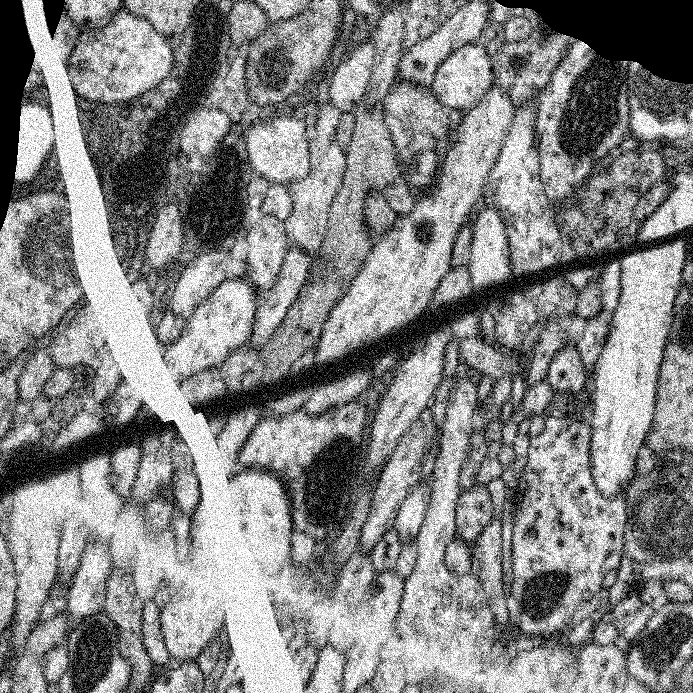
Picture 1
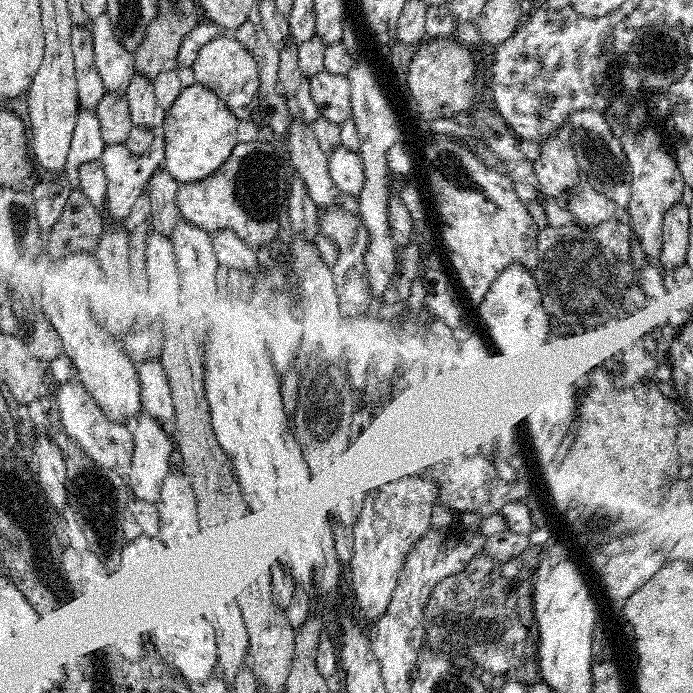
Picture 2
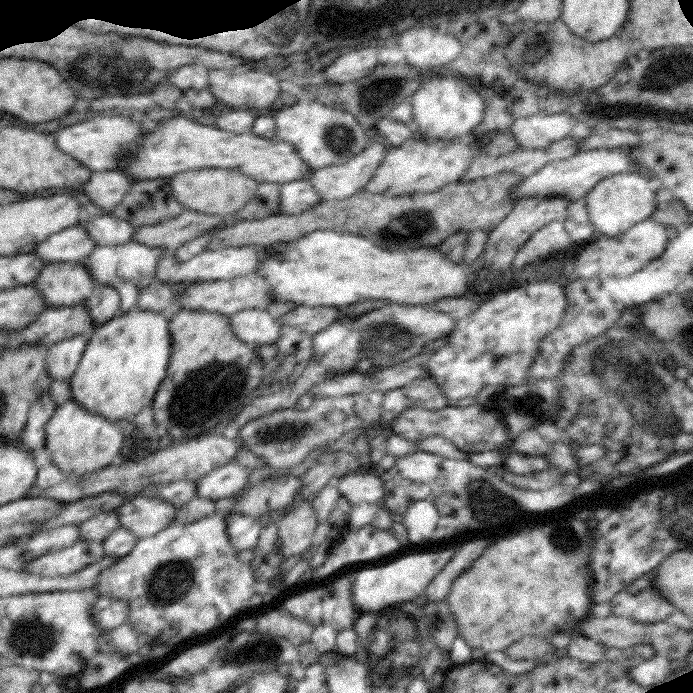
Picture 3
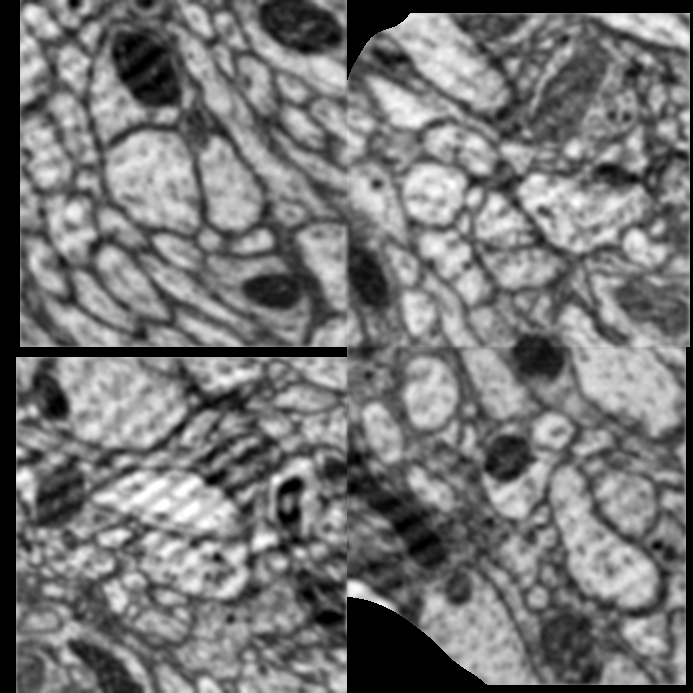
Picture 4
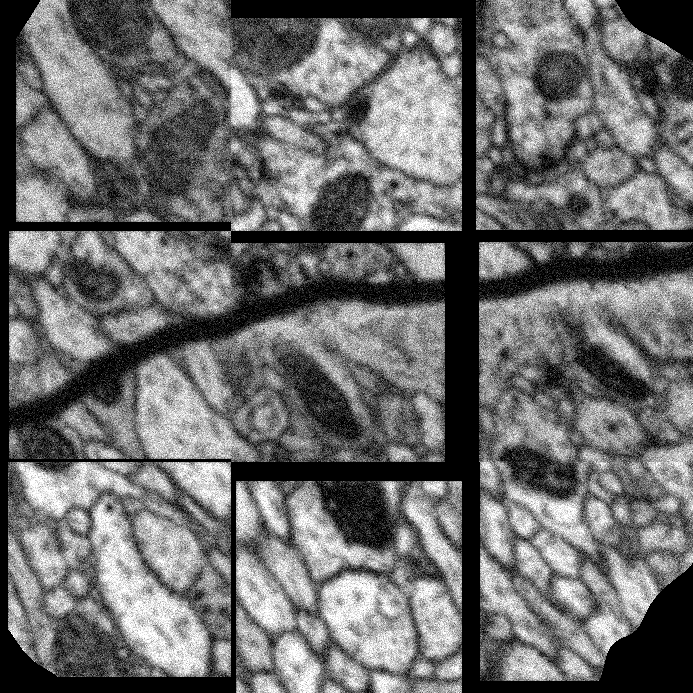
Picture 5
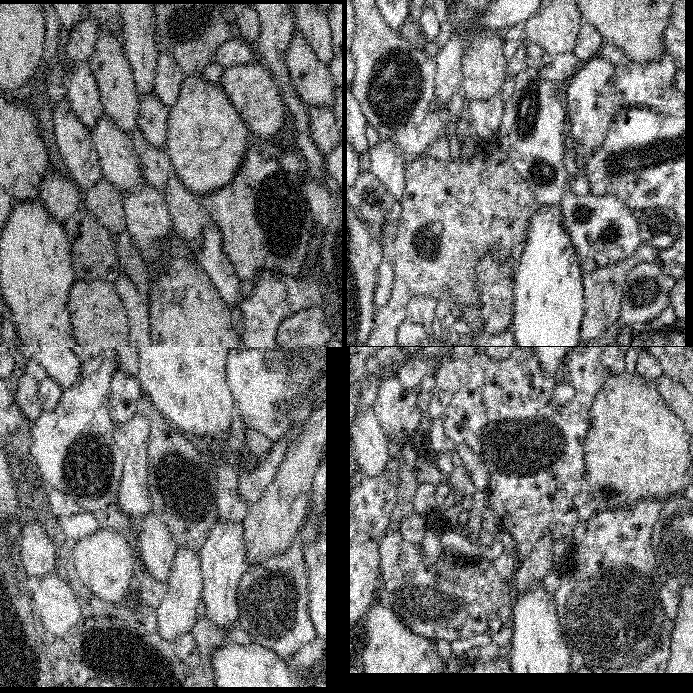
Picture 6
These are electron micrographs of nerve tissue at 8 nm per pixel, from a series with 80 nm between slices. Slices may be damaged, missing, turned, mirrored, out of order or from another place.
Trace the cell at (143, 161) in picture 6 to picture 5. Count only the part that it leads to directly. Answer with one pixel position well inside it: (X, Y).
(318, 637)

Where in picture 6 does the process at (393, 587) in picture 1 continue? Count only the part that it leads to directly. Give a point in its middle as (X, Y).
(312, 78)

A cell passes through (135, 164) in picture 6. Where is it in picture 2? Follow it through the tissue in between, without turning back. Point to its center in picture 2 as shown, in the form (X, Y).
(128, 177)

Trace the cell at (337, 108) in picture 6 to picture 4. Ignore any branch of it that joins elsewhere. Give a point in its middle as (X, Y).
(226, 24)

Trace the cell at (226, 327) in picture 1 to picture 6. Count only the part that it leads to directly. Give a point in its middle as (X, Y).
(37, 271)

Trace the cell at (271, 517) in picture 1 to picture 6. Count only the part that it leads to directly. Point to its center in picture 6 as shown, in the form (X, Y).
(206, 139)

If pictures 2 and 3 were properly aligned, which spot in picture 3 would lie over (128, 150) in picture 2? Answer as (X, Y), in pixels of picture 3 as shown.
(114, 279)

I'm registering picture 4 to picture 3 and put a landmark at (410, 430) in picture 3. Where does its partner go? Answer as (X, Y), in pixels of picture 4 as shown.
(41, 581)

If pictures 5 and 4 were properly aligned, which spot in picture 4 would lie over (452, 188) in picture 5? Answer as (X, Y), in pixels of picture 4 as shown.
(163, 440)

